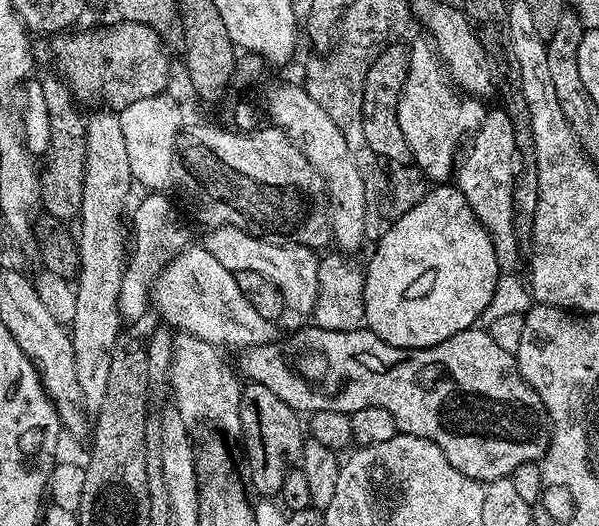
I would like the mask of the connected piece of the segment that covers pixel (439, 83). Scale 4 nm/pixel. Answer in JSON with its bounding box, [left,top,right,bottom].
[397,37,487,183]

